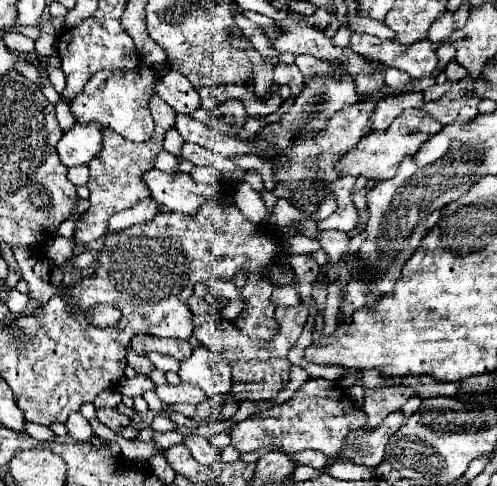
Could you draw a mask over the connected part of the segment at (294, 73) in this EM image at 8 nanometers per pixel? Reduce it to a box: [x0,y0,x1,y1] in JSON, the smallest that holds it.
[275,64,305,96]

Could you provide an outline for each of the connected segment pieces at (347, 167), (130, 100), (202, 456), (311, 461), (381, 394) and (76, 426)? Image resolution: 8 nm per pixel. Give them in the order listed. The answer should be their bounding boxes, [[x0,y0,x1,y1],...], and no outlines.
[[337,110,441,180],[71,64,157,142],[183,434,221,464],[291,450,327,468],[363,386,413,428],[65,412,93,442]]

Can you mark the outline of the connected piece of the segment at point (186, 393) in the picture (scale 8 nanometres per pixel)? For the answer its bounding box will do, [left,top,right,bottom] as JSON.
[157,384,207,404]

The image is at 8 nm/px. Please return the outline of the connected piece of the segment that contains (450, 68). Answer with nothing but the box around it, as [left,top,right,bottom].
[445,60,469,80]

